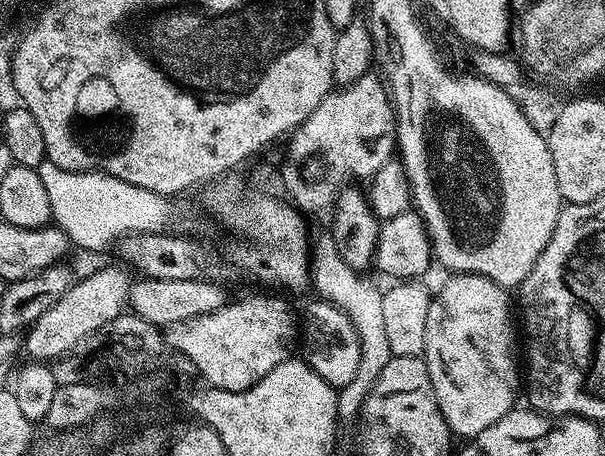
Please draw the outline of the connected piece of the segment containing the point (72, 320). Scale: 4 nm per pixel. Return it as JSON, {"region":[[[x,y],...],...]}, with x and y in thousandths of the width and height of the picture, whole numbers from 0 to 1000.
{"region":[[[192,583],[167,586],[142,612],[129,610],[111,643],[104,643],[104,651],[98,651],[98,660],[46,719],[38,739],[38,770],[43,781],[50,779],[50,789],[93,792],[102,779],[126,772],[139,743],[152,746],[162,726],[170,726],[190,695],[203,689],[213,660],[217,610],[205,583]]]}

